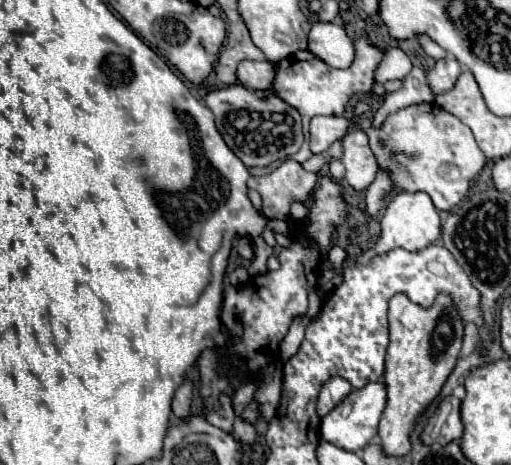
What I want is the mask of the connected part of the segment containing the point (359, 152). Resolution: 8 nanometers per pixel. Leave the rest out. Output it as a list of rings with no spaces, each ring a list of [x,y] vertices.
[[[354,127],[342,137],[344,145],[344,155],[342,163],[346,167],[346,181],[356,189],[364,191],[376,177],[378,163],[376,157],[368,145],[368,135]]]

